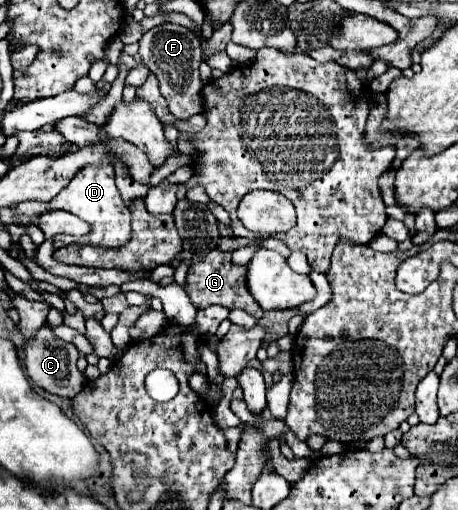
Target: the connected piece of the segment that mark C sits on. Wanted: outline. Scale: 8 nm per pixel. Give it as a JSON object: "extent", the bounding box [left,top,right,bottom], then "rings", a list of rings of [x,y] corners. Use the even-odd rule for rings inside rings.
{"extent":[23,324,85,398],"rings":[[[45,324],[37,330],[37,334],[33,338],[25,338],[25,346],[23,346],[23,352],[25,352],[25,368],[27,368],[27,374],[29,378],[45,388],[47,392],[51,394],[57,394],[57,396],[65,396],[65,398],[73,398],[77,392],[83,390],[85,386],[85,376],[77,370],[77,358],[79,358],[79,350],[75,348],[75,344],[69,344],[69,342],[63,342],[61,338],[57,338],[53,334],[53,330]]]}

